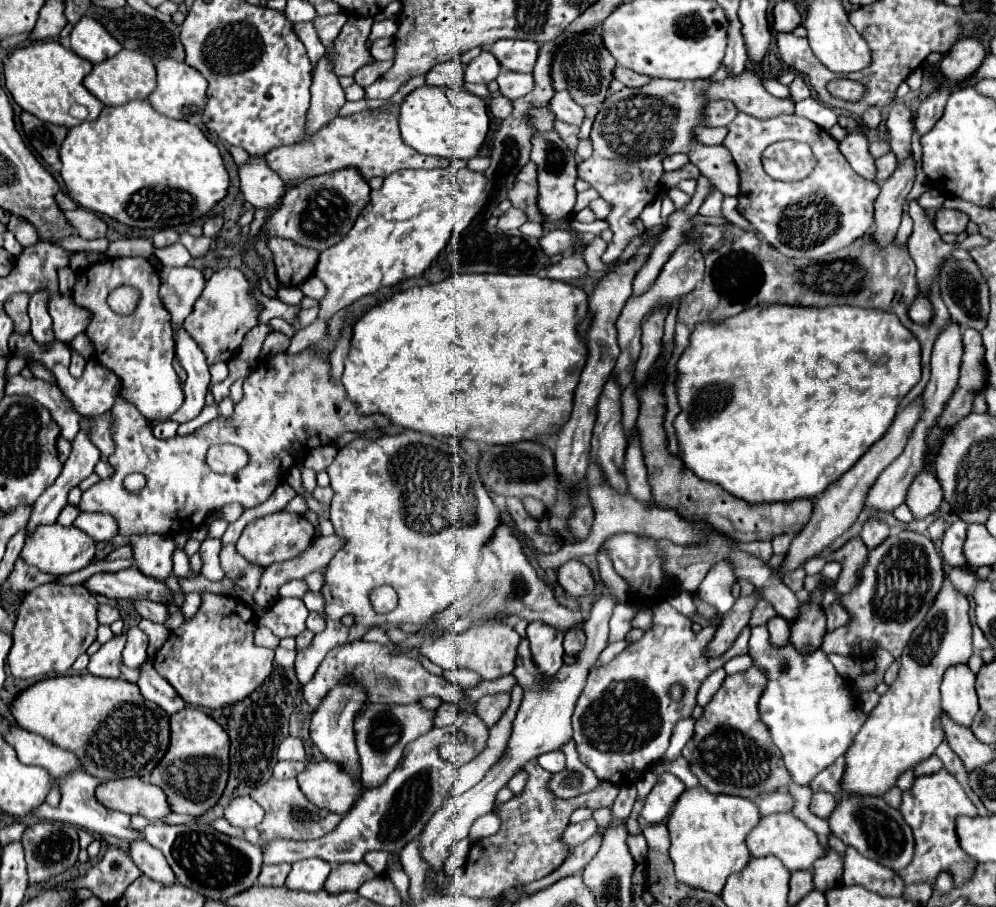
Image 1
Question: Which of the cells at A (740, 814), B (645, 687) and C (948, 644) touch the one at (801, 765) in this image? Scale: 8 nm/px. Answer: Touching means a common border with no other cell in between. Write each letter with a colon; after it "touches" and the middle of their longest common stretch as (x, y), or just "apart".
A: apart
B: touches (748, 640)
C: touches (855, 735)

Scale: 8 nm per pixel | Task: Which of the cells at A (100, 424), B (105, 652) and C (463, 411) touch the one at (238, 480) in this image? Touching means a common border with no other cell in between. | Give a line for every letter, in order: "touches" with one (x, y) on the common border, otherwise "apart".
A: touches (111, 434)
B: apart
C: touches (358, 407)

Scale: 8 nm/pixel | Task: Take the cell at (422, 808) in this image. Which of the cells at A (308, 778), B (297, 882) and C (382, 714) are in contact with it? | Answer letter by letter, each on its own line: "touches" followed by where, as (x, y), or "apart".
A: touches (354, 803)
B: touches (314, 857)
C: touches (399, 760)

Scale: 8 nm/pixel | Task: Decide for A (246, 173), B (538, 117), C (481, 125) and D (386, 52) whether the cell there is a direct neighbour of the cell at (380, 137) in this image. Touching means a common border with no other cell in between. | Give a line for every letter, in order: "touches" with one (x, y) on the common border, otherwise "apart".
A: touches (273, 171)
B: apart
C: touches (414, 147)
D: apart

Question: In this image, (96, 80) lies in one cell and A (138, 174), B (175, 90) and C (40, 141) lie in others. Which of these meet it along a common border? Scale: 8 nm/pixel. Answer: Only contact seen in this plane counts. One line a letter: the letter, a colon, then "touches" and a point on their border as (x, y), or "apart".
A: touches (126, 103)
B: touches (156, 80)
C: apart

